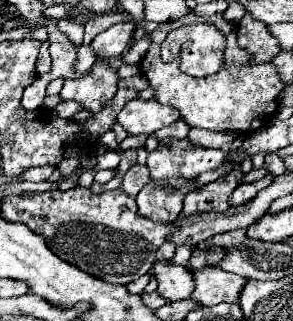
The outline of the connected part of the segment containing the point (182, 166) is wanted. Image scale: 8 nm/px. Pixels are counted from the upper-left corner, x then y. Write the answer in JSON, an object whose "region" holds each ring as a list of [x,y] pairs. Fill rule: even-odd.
{"region":[[[163,138],[159,146],[149,154],[147,168],[157,184],[165,184],[167,178],[197,178],[203,172],[217,170],[225,160],[223,150],[211,150],[193,142]]]}

